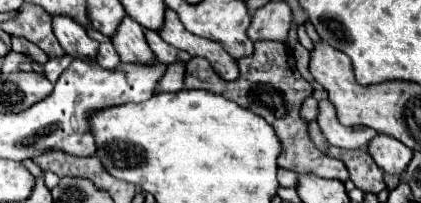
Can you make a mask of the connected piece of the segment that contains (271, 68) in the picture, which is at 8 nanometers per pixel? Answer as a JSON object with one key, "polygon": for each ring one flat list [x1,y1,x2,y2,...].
{"polygon":[[257,43,253,55,249,55,247,59,239,59,239,79,235,81,221,79,213,71,209,61,201,57,191,59,185,71,185,89,205,89,223,95,225,99,235,101,243,109,261,115,275,129,283,145,281,157,277,159,279,167,291,169,295,173,315,173,319,177,347,181,349,171,345,169,345,163,341,159,333,159,321,153,307,137,307,123,299,117,299,105,307,95,311,95,311,85,295,71,295,61,291,53,287,53,287,47,283,43,261,43,261,45,263,47,259,47]]}

